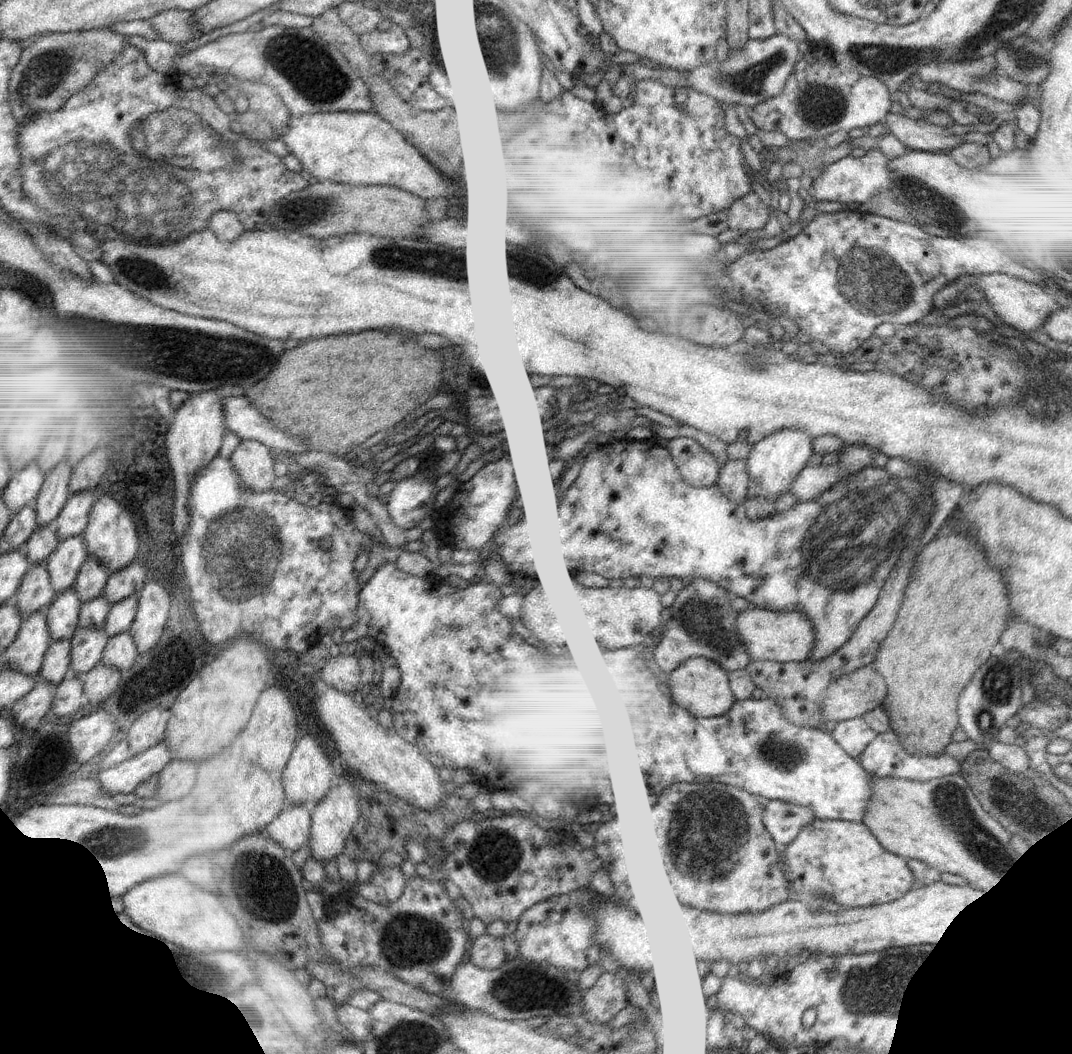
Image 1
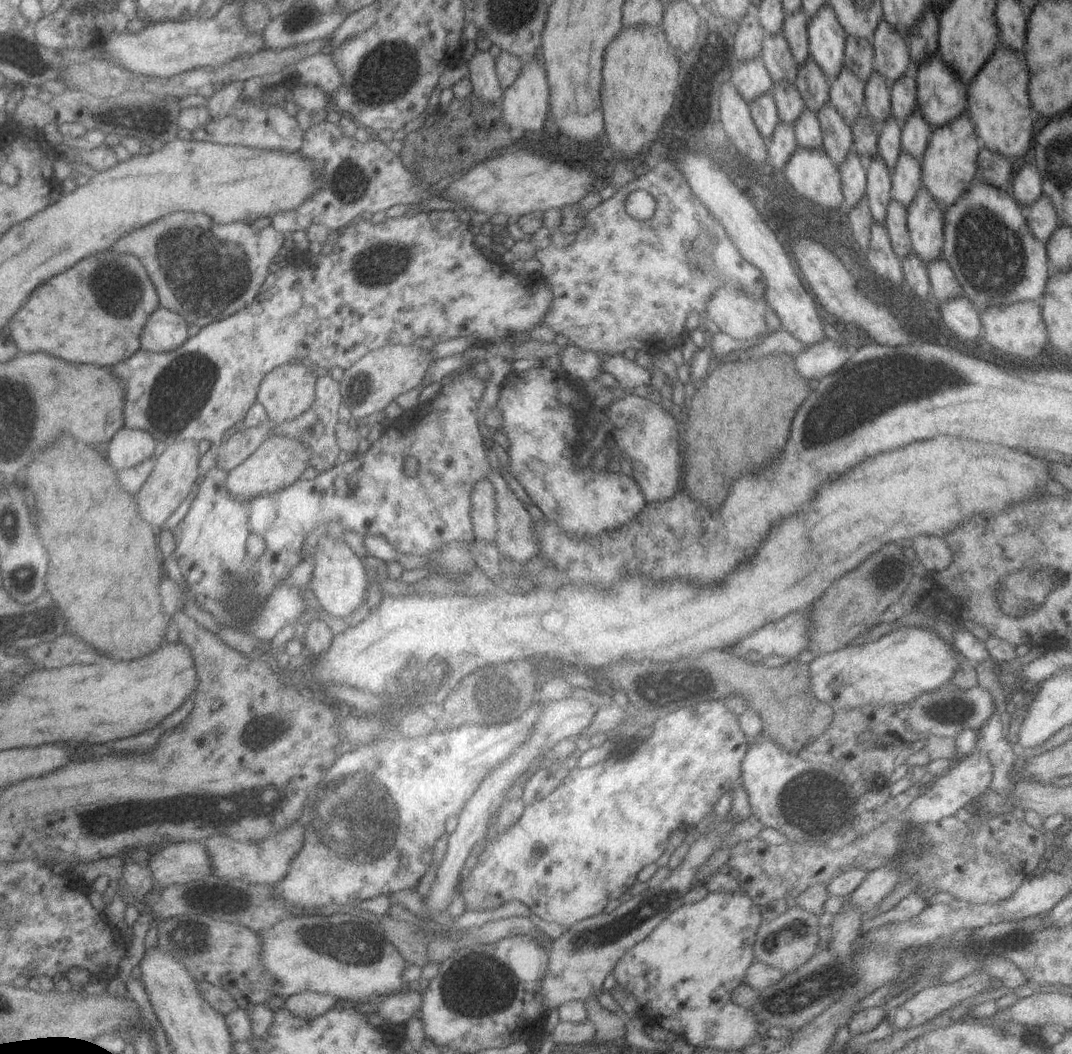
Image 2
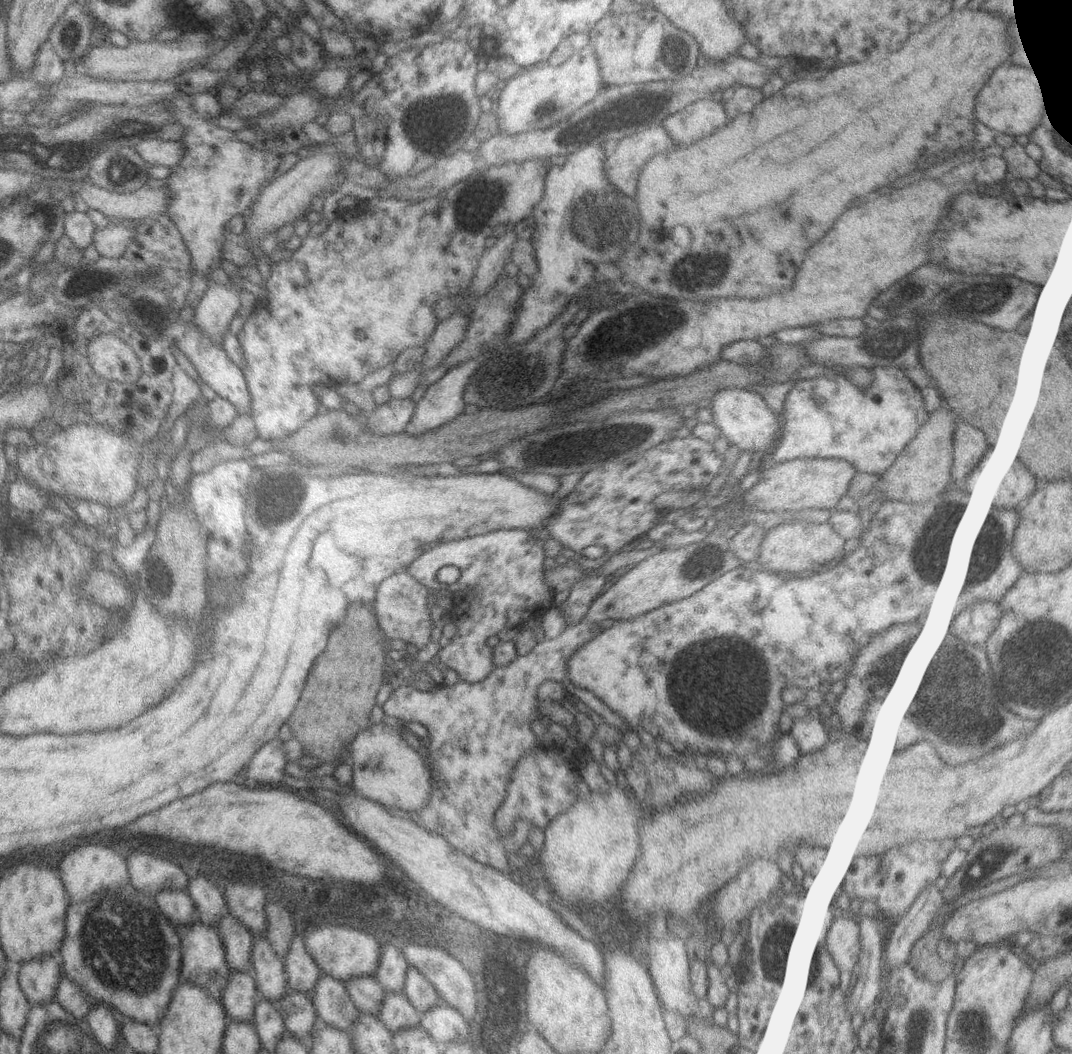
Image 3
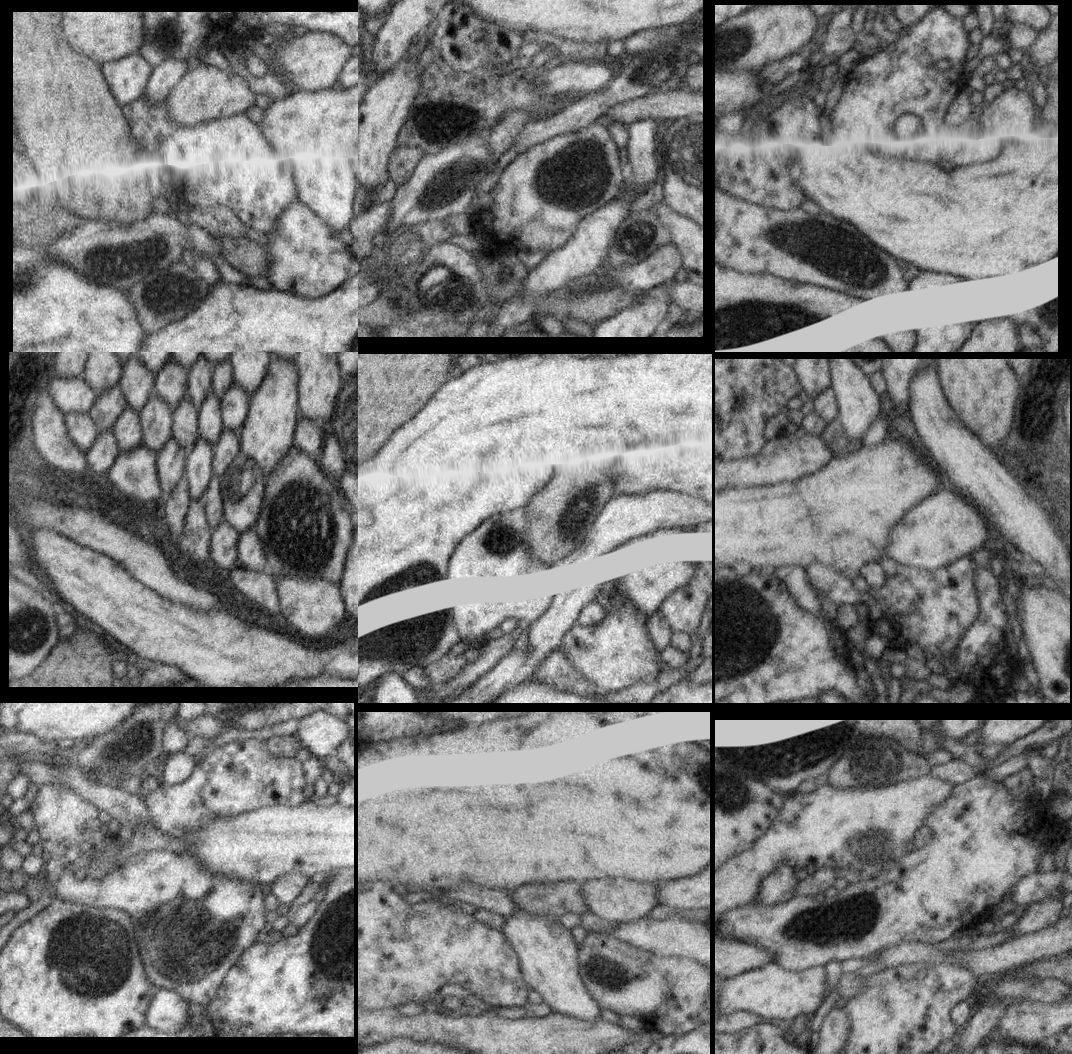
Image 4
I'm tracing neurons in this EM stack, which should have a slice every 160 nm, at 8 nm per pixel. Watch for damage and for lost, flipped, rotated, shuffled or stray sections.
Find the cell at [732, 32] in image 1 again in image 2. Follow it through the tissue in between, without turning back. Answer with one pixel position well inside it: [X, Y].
[606, 1027]

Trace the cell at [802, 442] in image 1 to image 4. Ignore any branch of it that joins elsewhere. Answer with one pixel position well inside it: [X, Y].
[325, 181]

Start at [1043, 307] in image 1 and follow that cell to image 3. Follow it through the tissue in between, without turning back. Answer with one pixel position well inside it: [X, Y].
[621, 170]

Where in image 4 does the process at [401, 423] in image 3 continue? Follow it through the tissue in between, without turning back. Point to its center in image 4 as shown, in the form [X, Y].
[992, 343]

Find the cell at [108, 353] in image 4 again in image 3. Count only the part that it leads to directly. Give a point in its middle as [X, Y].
[420, 1051]

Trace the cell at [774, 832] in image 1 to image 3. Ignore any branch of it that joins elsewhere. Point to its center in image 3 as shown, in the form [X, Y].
[975, 623]

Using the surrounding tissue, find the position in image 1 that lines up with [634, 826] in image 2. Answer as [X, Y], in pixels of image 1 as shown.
[634, 147]

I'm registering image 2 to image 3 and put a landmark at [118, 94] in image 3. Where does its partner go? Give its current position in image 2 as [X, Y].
[758, 1042]

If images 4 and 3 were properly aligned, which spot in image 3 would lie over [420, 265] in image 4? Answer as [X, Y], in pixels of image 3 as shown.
[135, 157]

